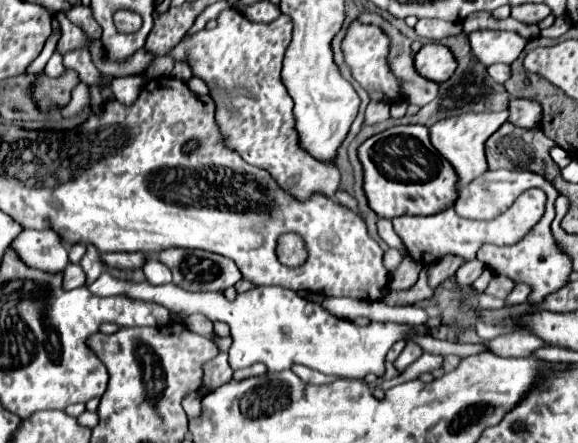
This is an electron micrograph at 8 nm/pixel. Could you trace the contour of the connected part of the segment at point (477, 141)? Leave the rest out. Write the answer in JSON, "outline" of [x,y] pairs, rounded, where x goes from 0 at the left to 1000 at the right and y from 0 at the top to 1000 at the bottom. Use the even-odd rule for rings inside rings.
{"outline":[[[877,246],[863,251],[863,255],[801,255],[801,260],[791,260],[791,264],[763,269],[749,282],[749,291],[746,291],[749,327],[787,377],[787,386],[794,395],[794,418],[808,418],[825,395],[843,386],[839,323],[877,273],[877,264],[881,264]]]}

